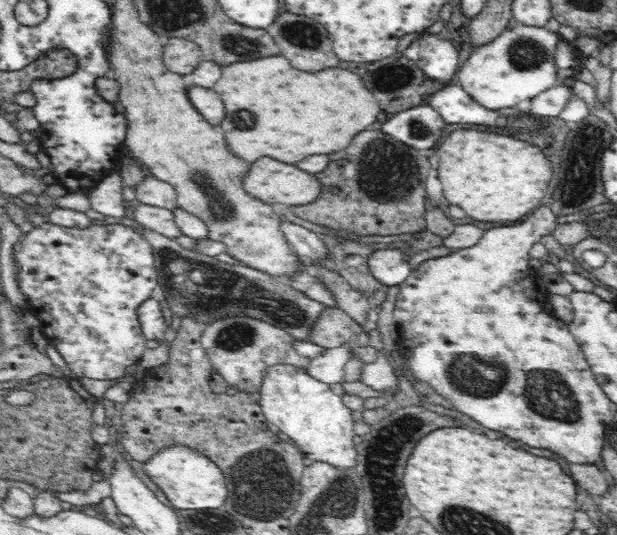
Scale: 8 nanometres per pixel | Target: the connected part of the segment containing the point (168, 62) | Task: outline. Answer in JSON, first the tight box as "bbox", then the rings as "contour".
{"bbox":[163,37,203,77],"contour":[[[172,37],[164,41],[163,61],[170,72],[189,77],[203,60],[203,50],[191,40]]]}

